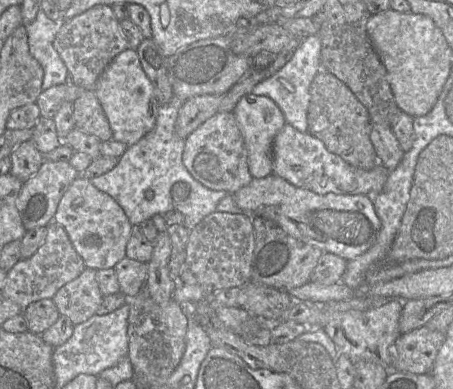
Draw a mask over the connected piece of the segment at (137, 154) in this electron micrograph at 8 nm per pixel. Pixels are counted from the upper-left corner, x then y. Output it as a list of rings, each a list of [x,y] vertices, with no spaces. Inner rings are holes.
[[[173,96],[169,103],[159,106],[154,128],[128,147],[112,170],[88,179],[93,186],[111,196],[121,206],[133,226],[139,226],[156,215],[177,211],[184,216],[183,226],[191,231],[206,216],[216,212],[218,203],[230,195],[226,191],[206,188],[184,166],[182,156],[185,139],[175,132],[182,104],[182,100]]]

